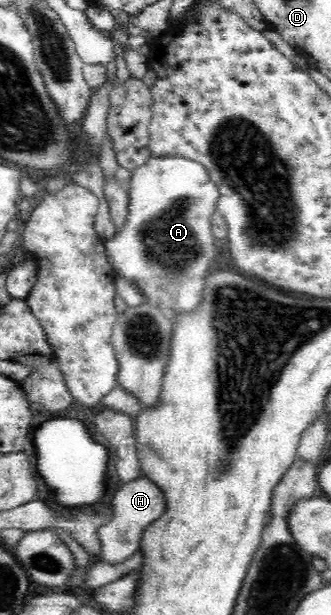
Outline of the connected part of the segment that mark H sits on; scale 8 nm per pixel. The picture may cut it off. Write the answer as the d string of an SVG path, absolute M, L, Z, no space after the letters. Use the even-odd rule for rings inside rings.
M137 478L124 483L117 489L113 497L111 519L103 524L98 531L101 542L101 561L118 564L130 558L140 549L141 534L166 510L166 499L163 490L149 478Z

